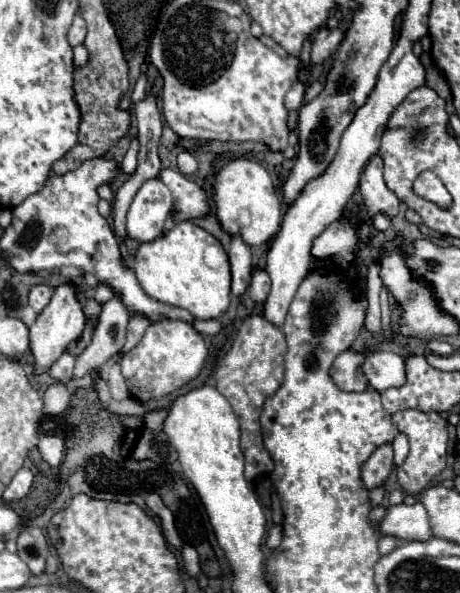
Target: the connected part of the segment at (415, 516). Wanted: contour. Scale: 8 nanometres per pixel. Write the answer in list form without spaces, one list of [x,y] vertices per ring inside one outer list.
[[[415,502],[413,506],[399,504],[387,508],[387,516],[379,524],[381,534],[397,536],[401,540],[429,540],[433,538],[427,510],[421,502]]]

